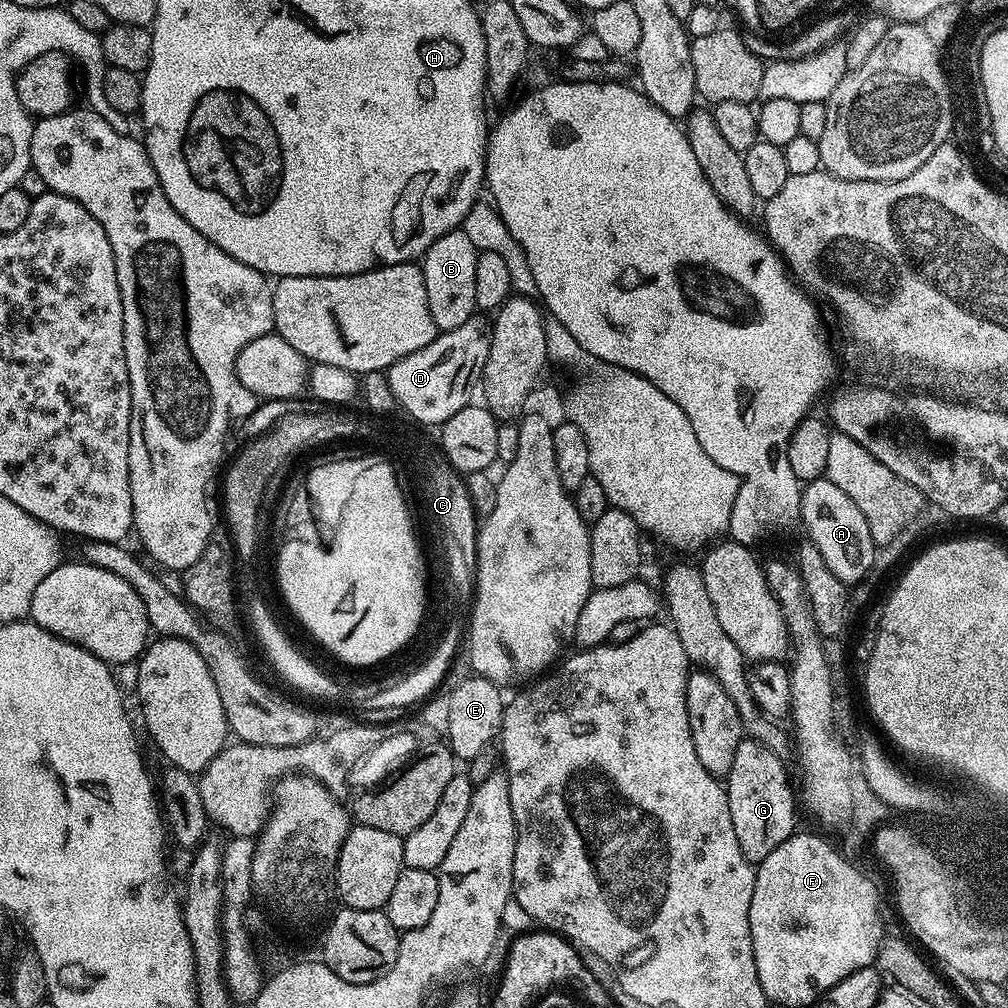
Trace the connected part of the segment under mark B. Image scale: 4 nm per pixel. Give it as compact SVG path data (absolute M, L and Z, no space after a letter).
M462 230L442 234L442 238L434 241L423 254L426 302L430 306L430 318L434 318L441 333L454 330L477 311L474 302L474 266L477 255L478 249L474 242L470 242Z

